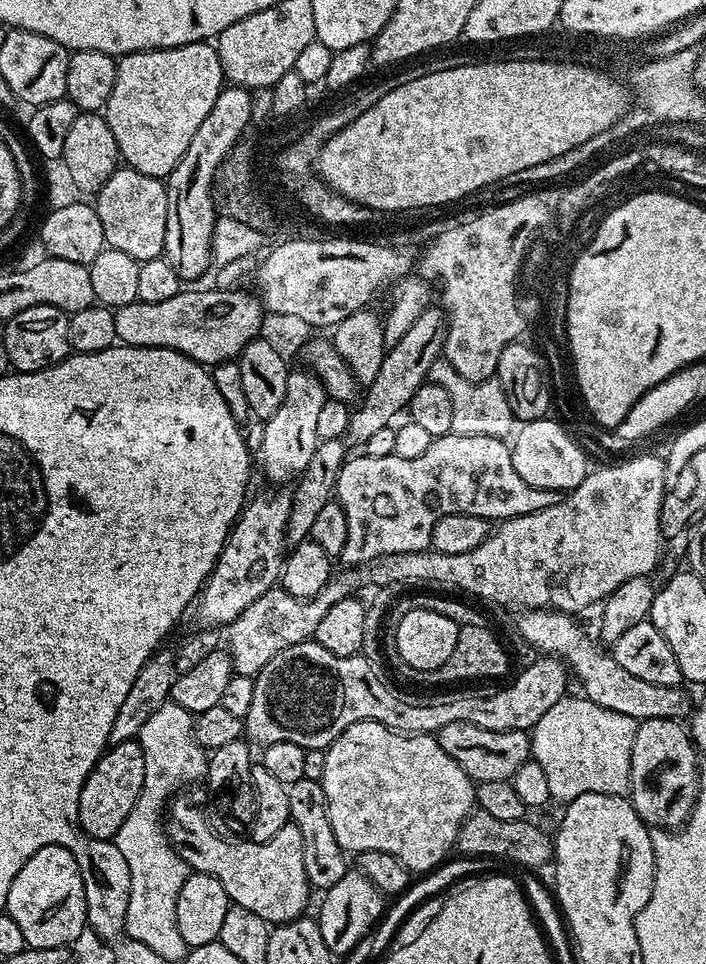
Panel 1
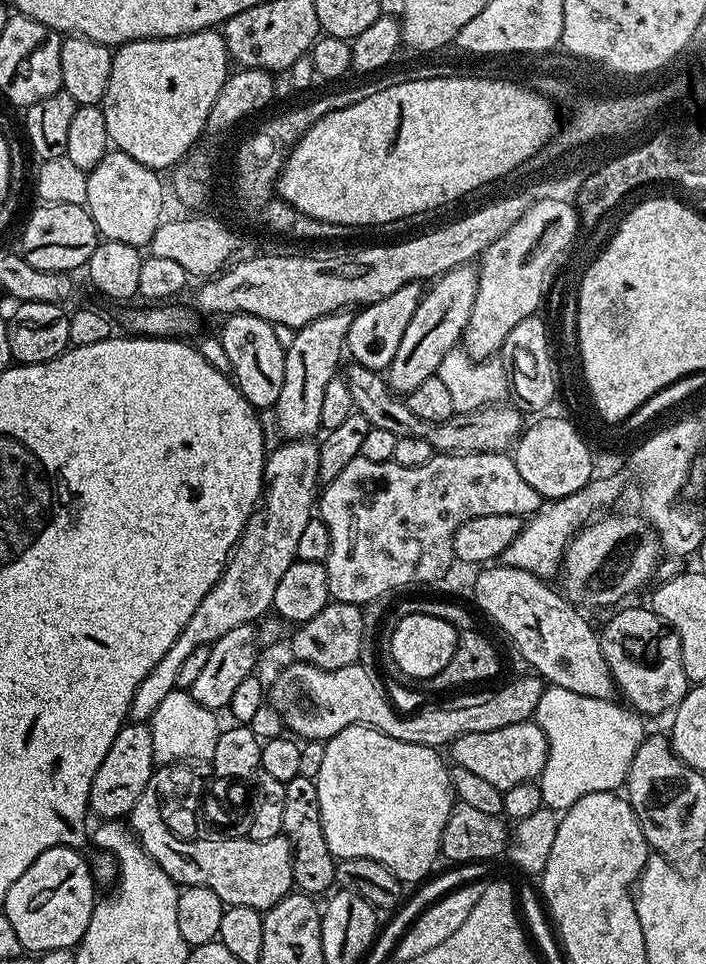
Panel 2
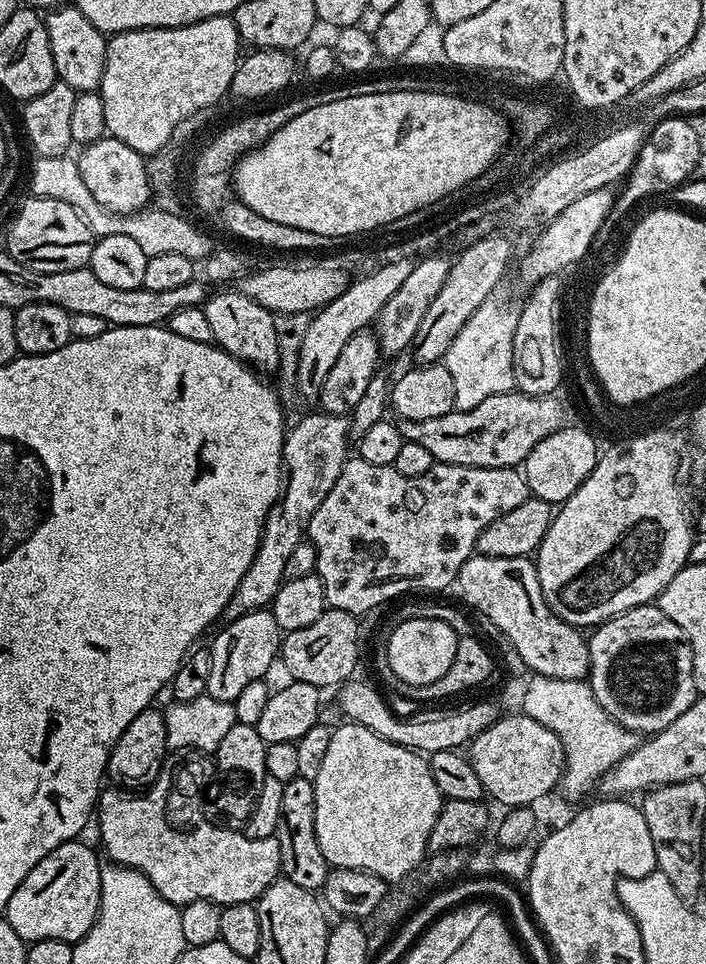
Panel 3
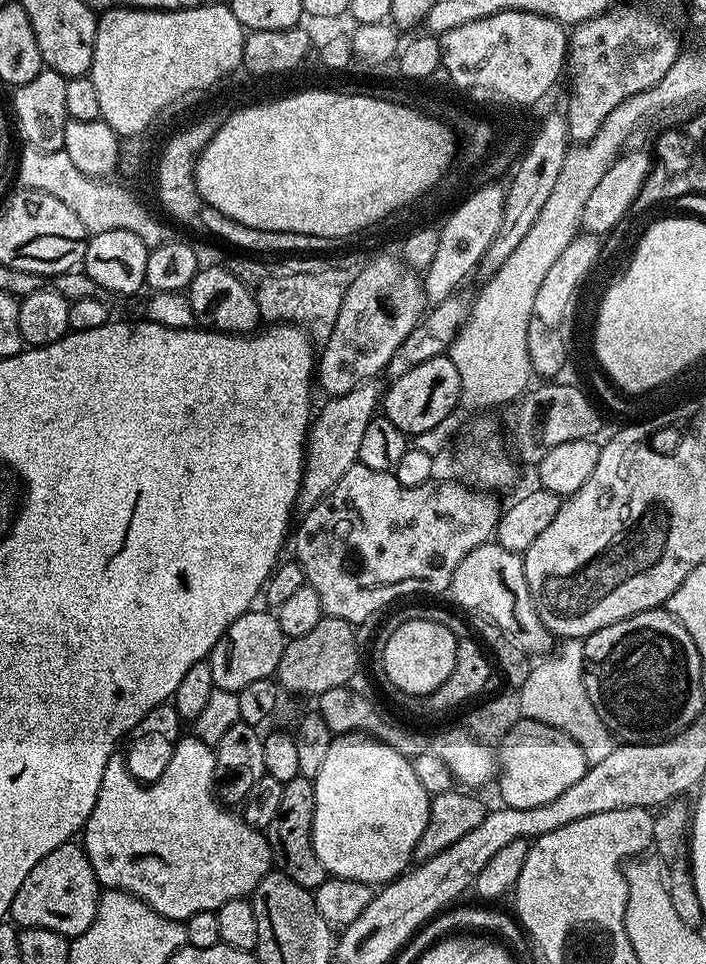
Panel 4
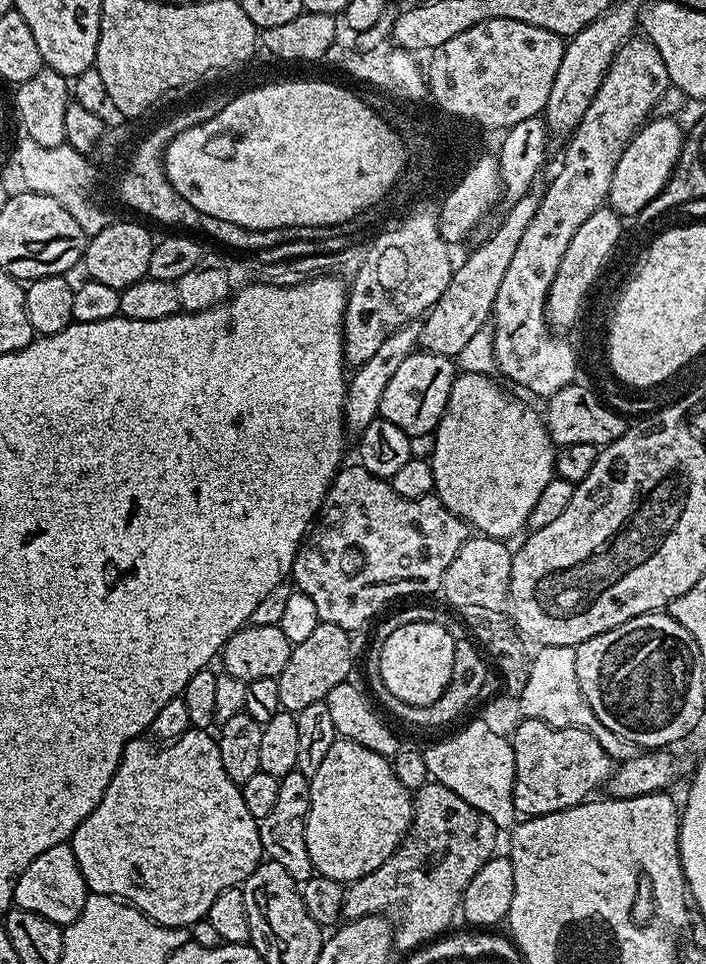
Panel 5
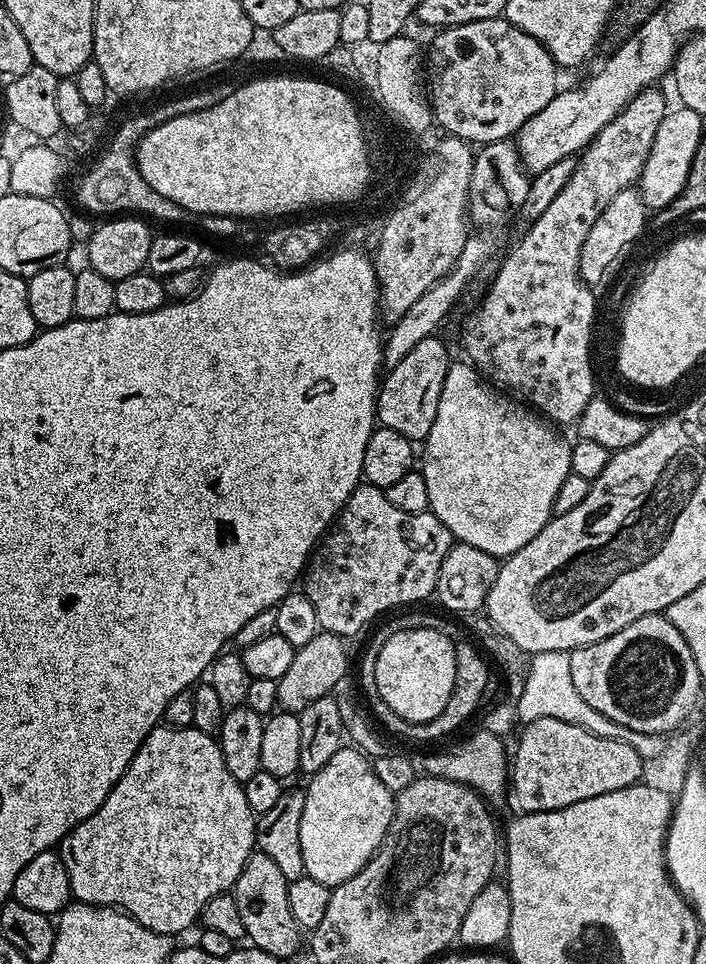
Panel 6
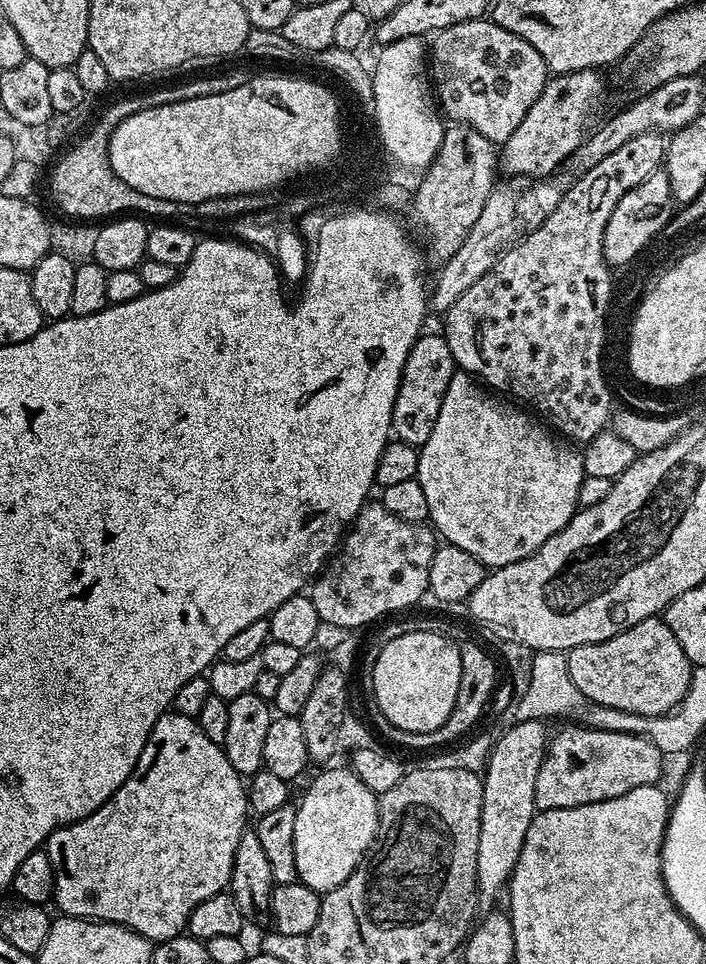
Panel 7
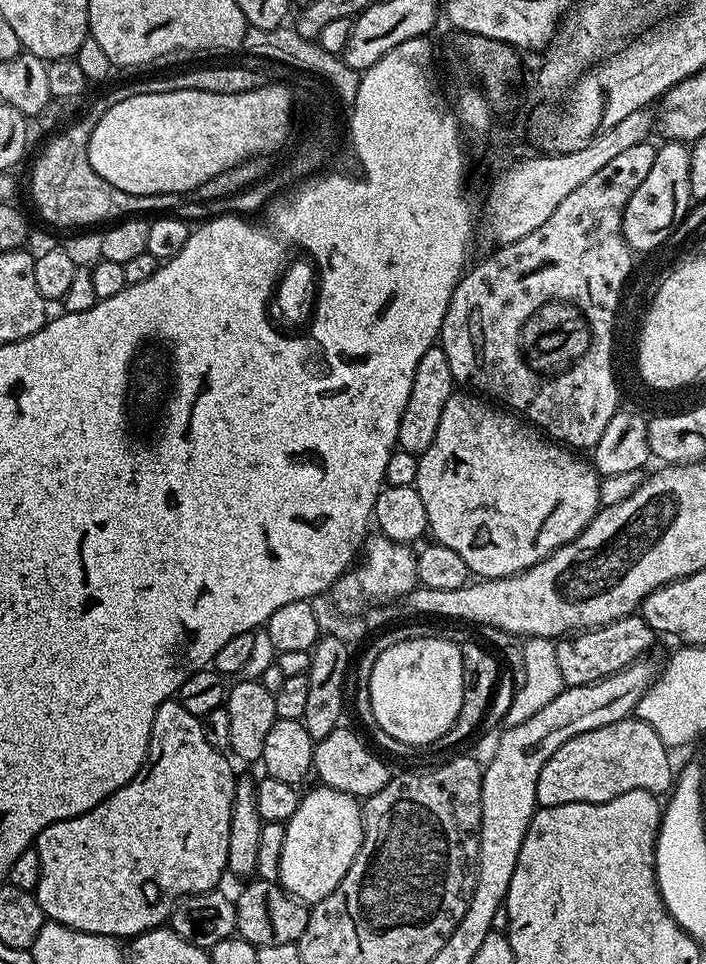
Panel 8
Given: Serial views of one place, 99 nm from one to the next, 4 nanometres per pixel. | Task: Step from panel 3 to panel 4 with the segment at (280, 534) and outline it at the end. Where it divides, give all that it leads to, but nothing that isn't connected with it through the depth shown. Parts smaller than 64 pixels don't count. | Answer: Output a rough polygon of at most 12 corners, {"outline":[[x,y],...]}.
{"outline":[[362,384],[313,415],[296,508],[309,512],[360,458],[382,388]]}

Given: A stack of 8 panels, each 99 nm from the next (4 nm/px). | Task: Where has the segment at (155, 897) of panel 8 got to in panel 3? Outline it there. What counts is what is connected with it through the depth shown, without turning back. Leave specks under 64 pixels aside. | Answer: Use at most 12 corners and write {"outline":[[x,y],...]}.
{"outline":[[205,753],[165,756],[143,794],[105,787],[99,847],[171,904],[250,904],[275,836],[196,805]]}

